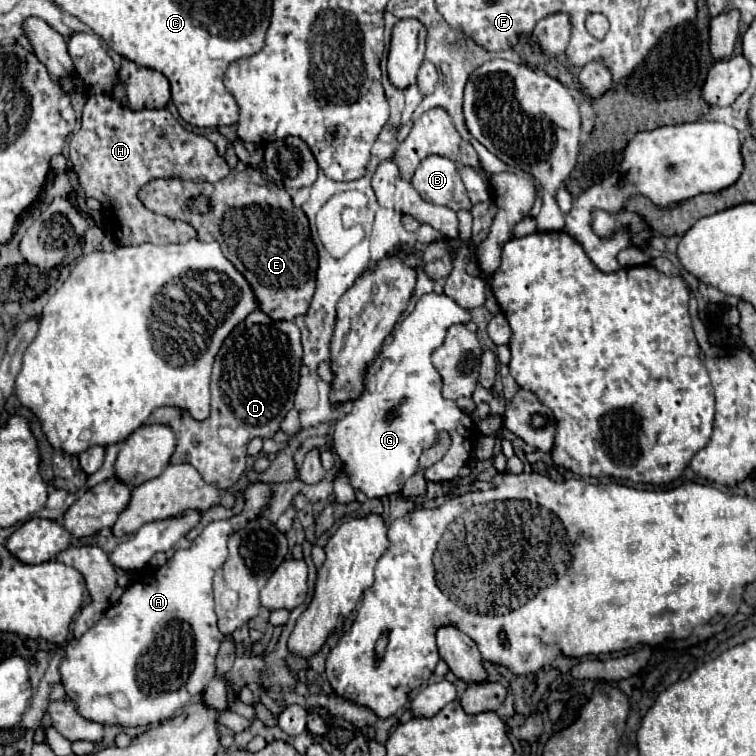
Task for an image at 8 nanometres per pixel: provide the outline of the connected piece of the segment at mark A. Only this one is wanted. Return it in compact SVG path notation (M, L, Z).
M270 483L248 485L248 489L244 491L244 511L228 519L208 523L202 533L194 537L188 549L176 549L174 555L152 575L128 585L120 601L110 607L92 629L88 629L80 639L72 639L68 643L64 659L60 663L60 675L68 697L80 705L80 713L86 719L104 725L118 723L126 727L152 725L162 719L174 717L176 711L180 711L208 687L216 671L214 659L224 639L224 635L216 627L212 577L216 569L226 561L226 543L230 535L256 519L270 505L270 497Z

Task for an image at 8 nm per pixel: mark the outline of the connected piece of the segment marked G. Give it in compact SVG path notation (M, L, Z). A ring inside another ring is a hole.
M426 293L418 299L414 311L394 329L390 341L384 343L384 347L378 353L376 367L368 369L364 379L364 391L360 399L352 401L352 409L334 425L332 433L332 447L334 453L340 459L340 467L344 475L348 477L354 491L362 491L366 497L386 497L402 491L406 479L410 479L418 469L418 459L424 449L432 447L438 439L438 431L448 431L452 437L452 445L448 453L434 463L430 469L426 469L426 481L452 481L458 477L458 471L470 461L472 455L472 441L476 437L476 425L468 413L458 409L456 401L448 401L442 397L442 379L438 371L432 367L430 355L436 347L442 345L446 331L454 323L468 323L472 319L470 309L460 307L454 299L436 293Z

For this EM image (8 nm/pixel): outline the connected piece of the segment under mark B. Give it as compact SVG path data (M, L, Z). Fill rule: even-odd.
M424 157L412 177L412 185L428 203L444 205L454 211L472 207L456 163L446 157Z

